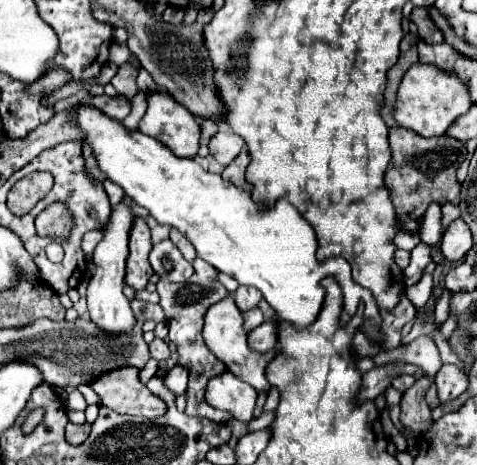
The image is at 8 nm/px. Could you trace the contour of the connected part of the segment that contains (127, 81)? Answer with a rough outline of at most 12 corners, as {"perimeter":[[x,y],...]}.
{"perimeter":[[129,63],[119,67],[111,85],[131,99],[139,91],[137,69]]}

